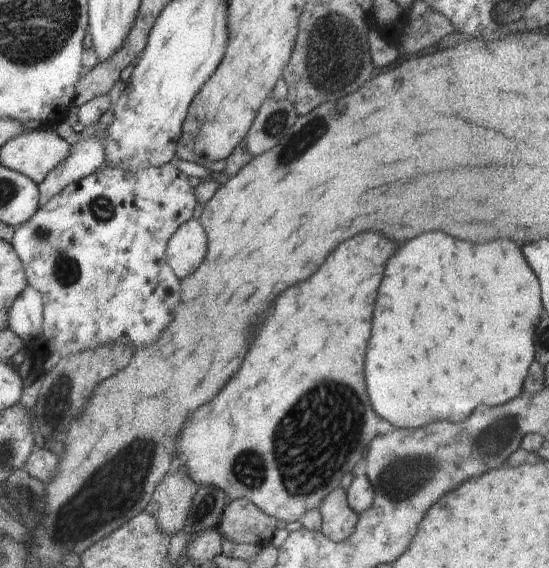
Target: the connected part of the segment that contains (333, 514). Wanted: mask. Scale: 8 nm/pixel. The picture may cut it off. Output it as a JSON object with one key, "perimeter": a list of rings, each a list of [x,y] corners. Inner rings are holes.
{"perimeter":[[[341,486],[325,496],[318,510],[322,520],[320,531],[327,538],[344,541],[352,535],[359,514],[350,509],[347,495]]]}

